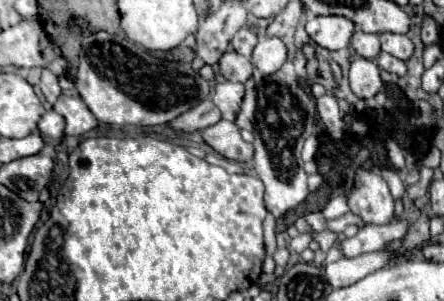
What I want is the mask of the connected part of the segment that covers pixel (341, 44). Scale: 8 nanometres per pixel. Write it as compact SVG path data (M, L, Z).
M313 16L307 22L307 34L325 50L341 50L349 46L355 24L343 16Z

